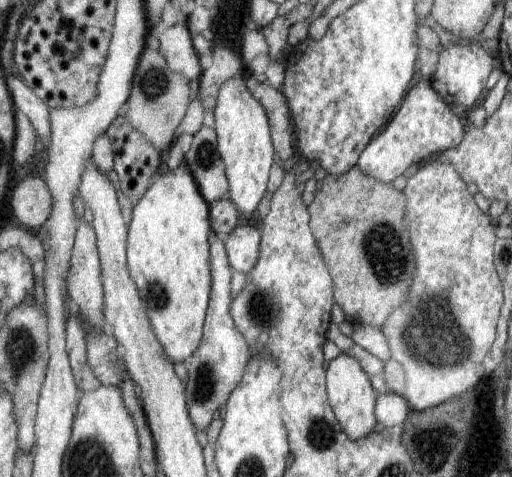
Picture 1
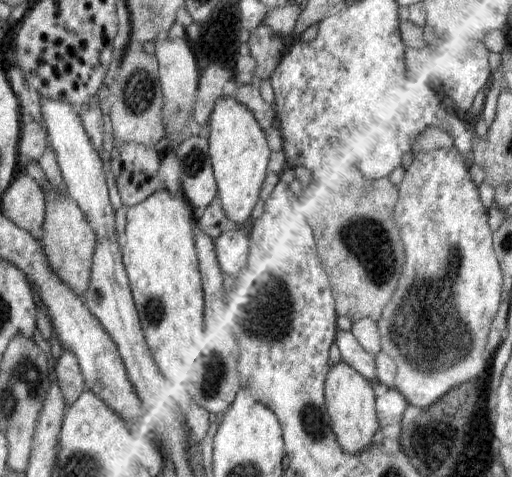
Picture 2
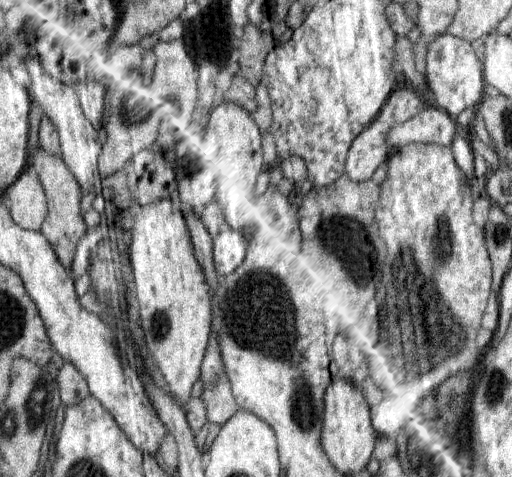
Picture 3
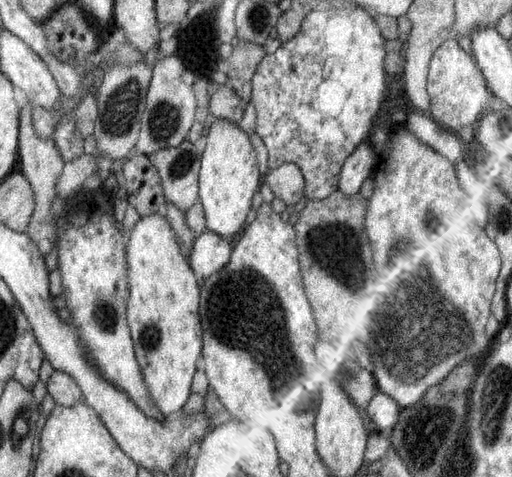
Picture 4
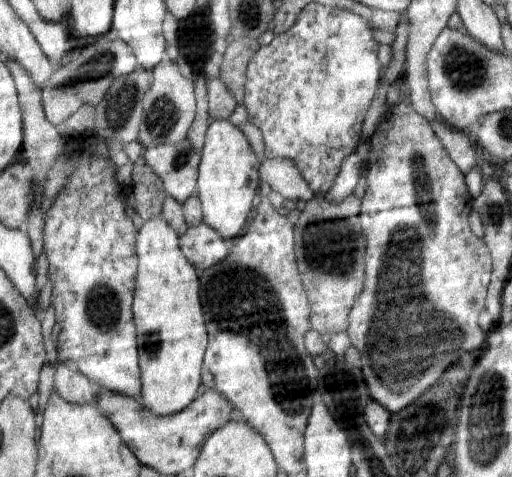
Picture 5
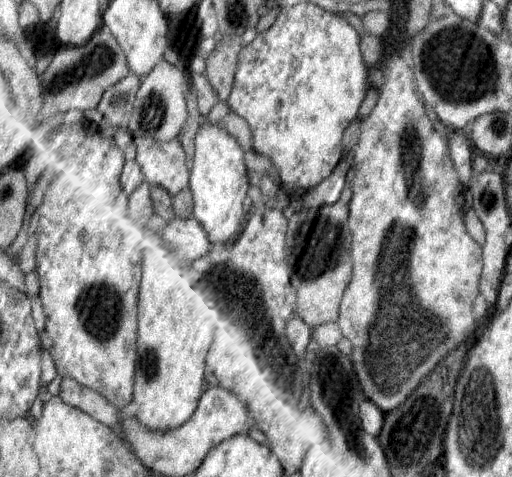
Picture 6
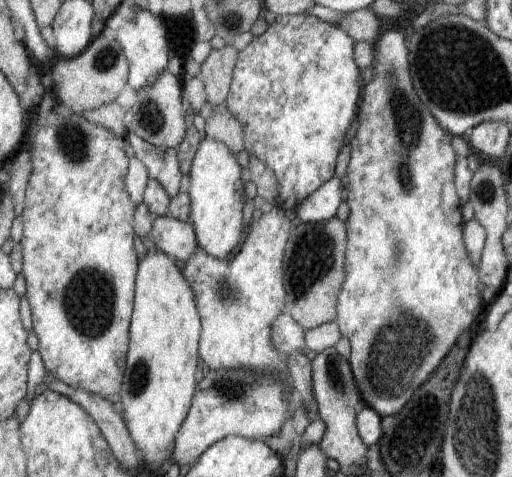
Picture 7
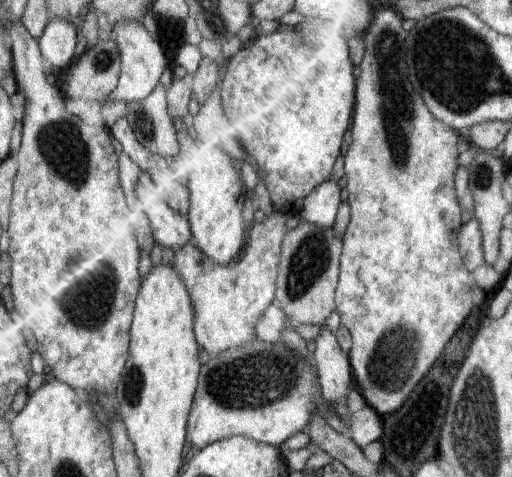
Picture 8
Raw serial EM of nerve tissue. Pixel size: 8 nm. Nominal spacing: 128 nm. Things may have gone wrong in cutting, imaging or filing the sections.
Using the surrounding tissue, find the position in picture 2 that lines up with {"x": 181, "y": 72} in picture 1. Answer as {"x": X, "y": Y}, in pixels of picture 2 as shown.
{"x": 178, "y": 76}

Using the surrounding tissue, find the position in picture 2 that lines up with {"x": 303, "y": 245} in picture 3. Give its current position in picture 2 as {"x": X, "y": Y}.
{"x": 311, "y": 242}

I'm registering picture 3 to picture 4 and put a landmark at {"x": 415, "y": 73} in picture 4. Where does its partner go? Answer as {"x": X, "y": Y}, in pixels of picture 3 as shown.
{"x": 415, "y": 63}

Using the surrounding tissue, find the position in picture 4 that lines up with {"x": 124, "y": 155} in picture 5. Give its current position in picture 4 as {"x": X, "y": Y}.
{"x": 120, "y": 161}

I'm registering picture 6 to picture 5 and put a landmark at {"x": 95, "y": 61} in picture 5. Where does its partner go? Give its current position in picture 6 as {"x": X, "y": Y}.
{"x": 92, "y": 57}

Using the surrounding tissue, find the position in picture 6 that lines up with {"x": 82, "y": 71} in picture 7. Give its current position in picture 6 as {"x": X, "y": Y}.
{"x": 79, "y": 67}

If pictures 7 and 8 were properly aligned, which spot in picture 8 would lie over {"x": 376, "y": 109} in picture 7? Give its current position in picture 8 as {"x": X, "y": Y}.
{"x": 380, "y": 104}

